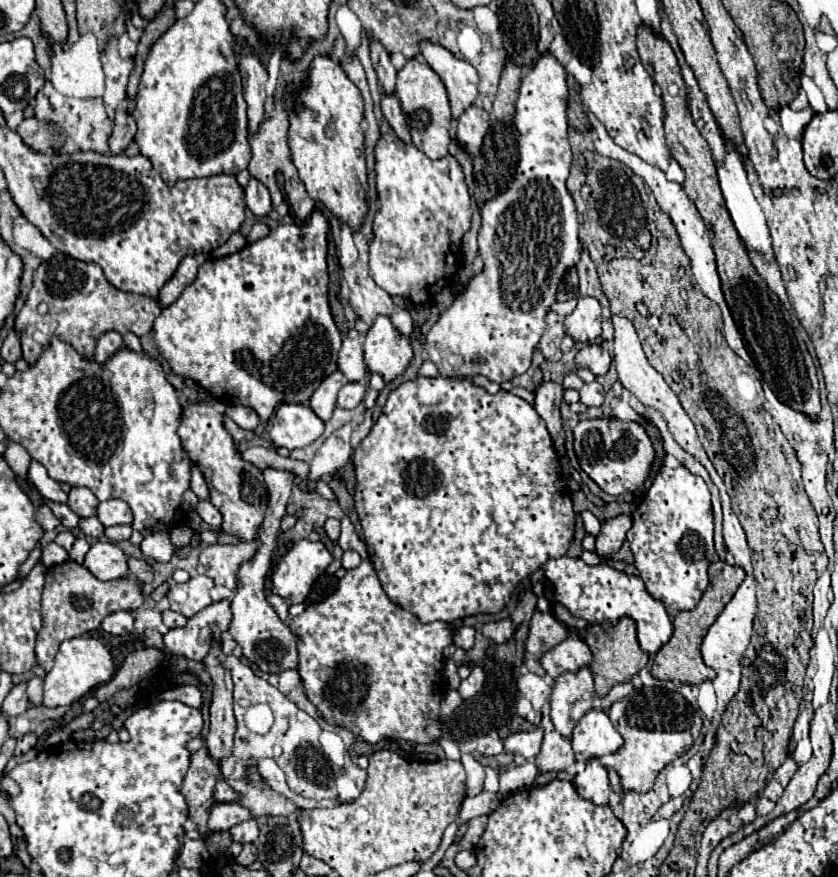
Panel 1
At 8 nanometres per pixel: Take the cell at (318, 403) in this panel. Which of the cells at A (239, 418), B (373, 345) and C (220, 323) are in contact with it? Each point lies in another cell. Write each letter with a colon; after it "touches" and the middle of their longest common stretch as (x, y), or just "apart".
A: apart
B: apart
C: touches (320, 384)

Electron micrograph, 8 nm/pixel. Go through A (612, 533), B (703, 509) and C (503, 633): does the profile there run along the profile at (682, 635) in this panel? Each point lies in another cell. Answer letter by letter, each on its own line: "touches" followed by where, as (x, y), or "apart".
A: apart
B: touches (700, 596)
C: apart

